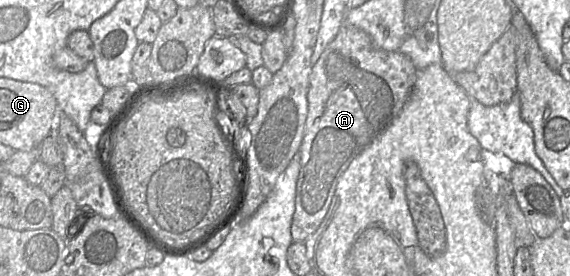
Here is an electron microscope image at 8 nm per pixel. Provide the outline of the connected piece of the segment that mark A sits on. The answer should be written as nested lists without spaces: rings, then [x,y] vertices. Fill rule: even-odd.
[[[343,22],[310,74],[308,113],[299,148],[300,171],[291,223],[293,242],[304,242],[318,229],[328,213],[340,177],[352,160],[380,136],[401,112],[413,89],[417,72],[408,56],[380,48],[365,31]]]

